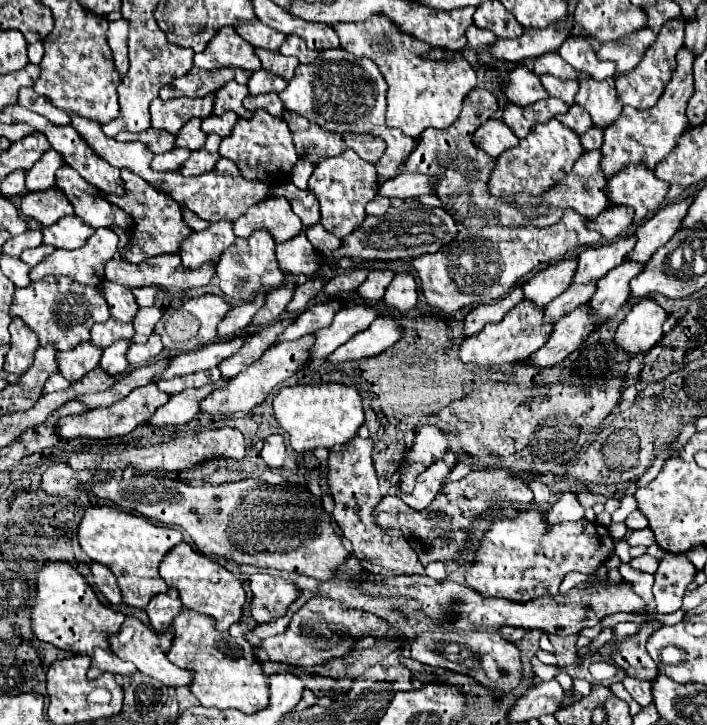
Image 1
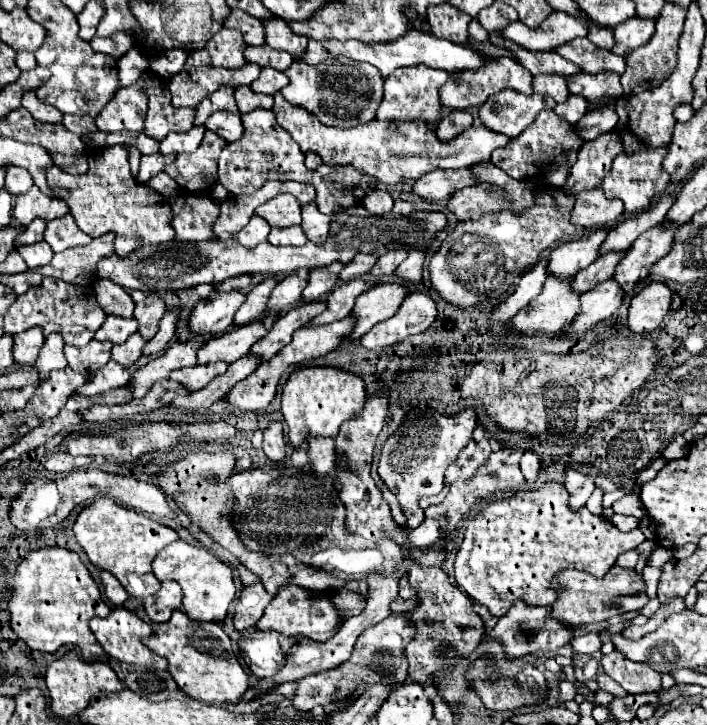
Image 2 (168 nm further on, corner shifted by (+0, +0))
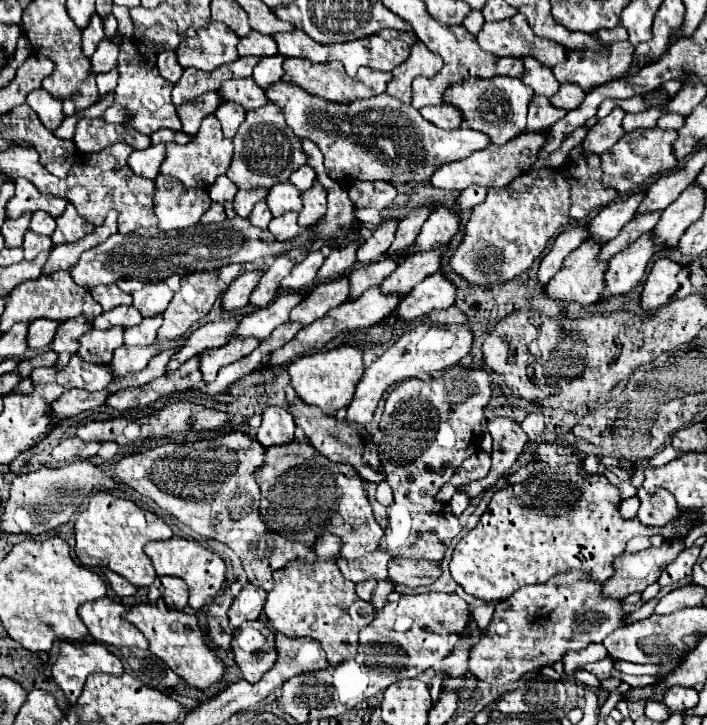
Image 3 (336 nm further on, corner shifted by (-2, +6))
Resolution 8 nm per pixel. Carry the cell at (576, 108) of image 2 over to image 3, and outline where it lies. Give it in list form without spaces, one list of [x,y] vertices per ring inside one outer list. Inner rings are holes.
[[[562,84],[560,90],[550,98],[550,102],[556,108],[564,108],[564,110],[574,110],[578,108],[578,104],[582,104],[586,92],[574,84]]]

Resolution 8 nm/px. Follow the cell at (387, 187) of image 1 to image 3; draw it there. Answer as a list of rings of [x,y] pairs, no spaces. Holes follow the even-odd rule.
[[[522,132],[520,136],[506,142],[504,146],[490,144],[488,148],[478,150],[464,160],[450,162],[450,164],[444,164],[442,168],[438,168],[434,172],[434,176],[430,178],[430,184],[434,188],[444,188],[444,190],[464,190],[472,184],[502,188],[502,186],[510,184],[512,178],[518,178],[520,174],[528,172],[528,168],[538,160],[536,154],[538,154],[538,148],[542,146],[542,140],[544,140],[544,132],[536,132],[536,134],[524,134]]]

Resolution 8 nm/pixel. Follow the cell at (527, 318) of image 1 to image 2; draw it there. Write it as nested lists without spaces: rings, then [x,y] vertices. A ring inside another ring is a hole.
[[[550,276],[544,284],[542,294],[538,294],[524,310],[520,310],[512,328],[532,334],[536,330],[554,334],[566,330],[572,318],[580,312],[580,294],[572,290],[572,278],[558,280]]]

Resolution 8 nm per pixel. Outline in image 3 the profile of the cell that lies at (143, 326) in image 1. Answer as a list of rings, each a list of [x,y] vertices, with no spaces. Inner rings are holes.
[[[156,282],[156,284],[144,284],[142,290],[134,292],[134,308],[144,316],[158,316],[164,314],[164,310],[168,308],[170,300],[172,300],[174,292],[164,284],[164,282]]]

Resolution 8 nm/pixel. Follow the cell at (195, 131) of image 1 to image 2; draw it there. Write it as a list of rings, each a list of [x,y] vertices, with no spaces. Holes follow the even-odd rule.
[[[204,126],[192,128],[188,132],[182,134],[168,134],[168,138],[164,138],[160,142],[160,154],[168,156],[168,154],[180,154],[180,152],[192,152],[196,150],[196,146],[200,146],[202,136],[204,136]]]

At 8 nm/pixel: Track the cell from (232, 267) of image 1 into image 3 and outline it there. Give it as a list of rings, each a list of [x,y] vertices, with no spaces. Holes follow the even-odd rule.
[[[258,202],[258,204],[254,206],[254,210],[252,210],[252,214],[250,214],[248,220],[250,220],[252,226],[258,226],[258,228],[266,230],[268,224],[270,224],[270,220],[272,220],[272,214],[270,214],[266,202]]]

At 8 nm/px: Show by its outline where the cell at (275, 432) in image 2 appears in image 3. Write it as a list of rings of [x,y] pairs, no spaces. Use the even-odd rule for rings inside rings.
[[[270,406],[262,412],[262,426],[256,430],[256,440],[270,448],[294,440],[294,418],[280,406]]]

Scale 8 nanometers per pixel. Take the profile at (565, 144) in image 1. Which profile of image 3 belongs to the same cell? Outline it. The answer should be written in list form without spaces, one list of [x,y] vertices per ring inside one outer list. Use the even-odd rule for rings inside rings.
[[[536,96],[528,108],[528,126],[524,132],[542,132],[542,130],[550,128],[550,124],[554,124],[562,116],[566,116],[564,110],[554,108],[548,98]]]

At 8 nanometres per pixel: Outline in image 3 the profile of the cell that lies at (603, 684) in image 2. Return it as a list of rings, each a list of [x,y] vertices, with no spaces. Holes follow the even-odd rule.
[[[607,656],[605,659],[600,660],[595,663],[584,664],[580,666],[584,670],[590,670],[590,673],[596,676],[603,676],[603,678],[608,678],[611,675],[613,669],[613,659],[610,656]]]

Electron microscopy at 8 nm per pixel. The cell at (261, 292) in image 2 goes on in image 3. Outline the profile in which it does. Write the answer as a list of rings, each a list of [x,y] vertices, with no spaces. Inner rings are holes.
[[[278,256],[274,264],[262,274],[248,304],[254,308],[266,308],[270,302],[274,302],[274,298],[278,296],[278,284],[292,270],[292,266],[294,264],[288,256]]]

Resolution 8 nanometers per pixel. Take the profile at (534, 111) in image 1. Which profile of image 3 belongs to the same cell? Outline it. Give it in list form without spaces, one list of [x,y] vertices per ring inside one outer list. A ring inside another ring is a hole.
[[[496,76],[494,80],[466,80],[460,84],[454,84],[446,90],[444,102],[450,102],[458,108],[462,108],[464,120],[470,128],[486,132],[494,144],[504,144],[506,140],[518,136],[526,128],[526,114],[528,104],[534,98],[534,92],[530,86],[526,86],[518,78],[506,78]]]

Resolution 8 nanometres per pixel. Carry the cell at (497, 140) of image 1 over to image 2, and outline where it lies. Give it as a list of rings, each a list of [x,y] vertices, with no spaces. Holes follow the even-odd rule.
[[[280,92],[274,94],[272,112],[278,124],[286,132],[290,132],[292,140],[300,146],[302,152],[312,150],[320,154],[324,164],[328,166],[356,166],[356,170],[364,170],[364,174],[376,178],[386,186],[398,184],[402,180],[416,180],[420,178],[420,174],[426,174],[436,168],[448,170],[486,162],[490,160],[490,154],[496,148],[506,146],[510,140],[504,138],[504,134],[496,134],[484,126],[472,126],[462,134],[458,134],[456,138],[440,142],[436,138],[436,132],[426,122],[404,122],[404,126],[398,126],[396,132],[388,130],[388,126],[384,126],[384,122],[380,120],[372,120],[356,128],[342,130],[334,126],[324,126],[314,114],[308,114],[308,110],[284,102],[284,96]]]

